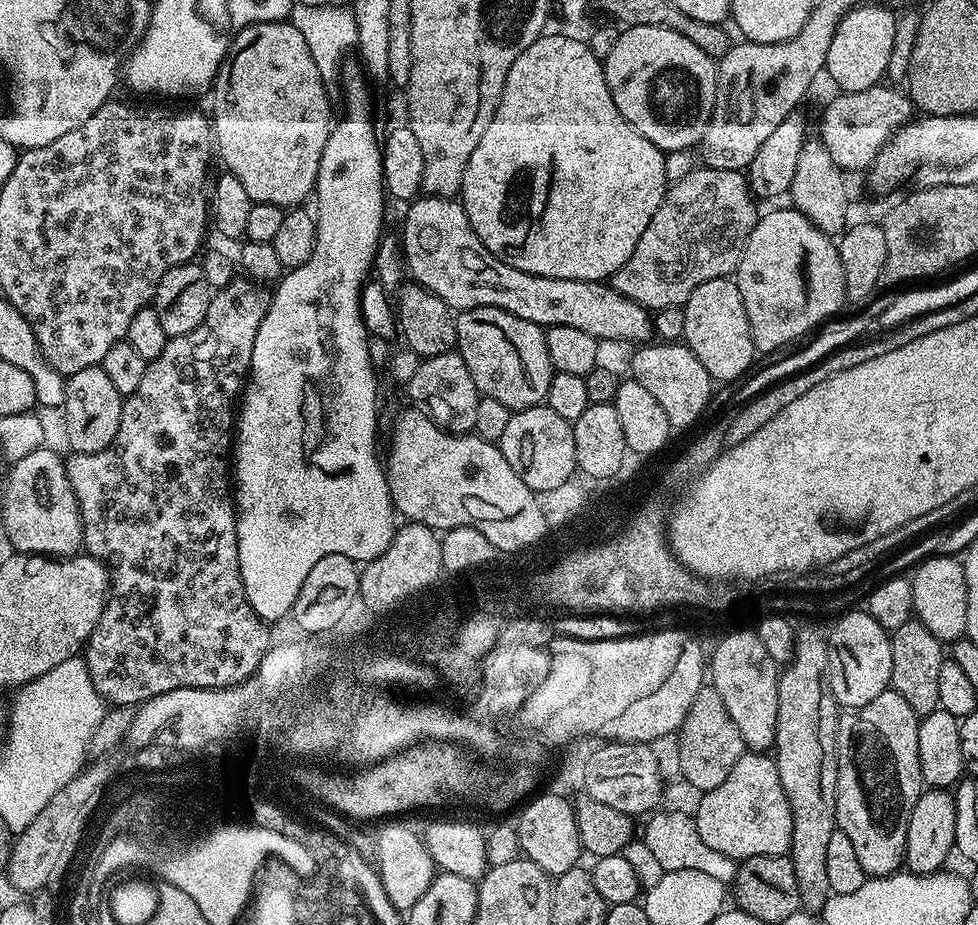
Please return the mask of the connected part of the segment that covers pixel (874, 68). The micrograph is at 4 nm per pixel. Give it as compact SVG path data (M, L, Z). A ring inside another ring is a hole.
M868 2L861 3L859 8L852 8L844 15L838 30L834 30L834 38L830 42L826 65L826 76L837 84L840 92L857 92L874 88L885 79L890 50L893 49L896 19L897 13L891 7L883 8L880 4L868 4Z

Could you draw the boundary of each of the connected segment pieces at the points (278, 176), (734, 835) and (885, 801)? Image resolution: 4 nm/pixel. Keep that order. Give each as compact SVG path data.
M279 18L264 20L260 24L251 24L246 26L232 40L232 45L228 48L228 54L224 61L220 63L220 72L210 89L212 96L212 112L210 111L210 123L214 129L214 144L218 149L218 156L224 159L227 175L238 178L242 190L250 194L254 204L273 204L285 210L293 206L300 206L305 203L304 199L313 195L318 178L318 166L322 162L322 150L326 150L328 135L331 134L334 127L334 115L332 116L332 104L328 101L329 85L322 78L318 70L318 65L314 63L314 58L310 55L310 46L306 46L306 38L302 38L293 24L285 22Z
M745 751L734 770L726 774L722 786L703 793L694 811L695 824L702 841L713 850L743 862L755 856L783 856L792 847L792 811L778 778L778 766L771 755Z
M895 690L878 694L874 702L866 706L845 711L836 722L836 761L838 782L836 783L836 827L850 838L858 854L865 877L890 876L904 864L906 830L910 814L922 791L920 763L918 762L918 726L921 717L910 710L906 698Z

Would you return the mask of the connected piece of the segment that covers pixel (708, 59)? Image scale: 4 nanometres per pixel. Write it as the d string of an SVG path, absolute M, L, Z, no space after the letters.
M634 25L625 27L621 31L618 42L614 42L614 50L610 50L610 54L602 63L606 86L614 98L614 106L618 106L622 118L626 118L626 122L630 122L630 126L634 126L634 130L638 130L638 134L642 134L642 138L646 138L651 144L658 146L663 153L692 150L703 141L706 126L710 122L712 111L716 108L716 89L718 87L718 64L713 57L706 54L706 50L700 50L698 46L694 46L694 42L690 42L690 38L684 38L682 34L678 34L674 30L666 30L662 26Z

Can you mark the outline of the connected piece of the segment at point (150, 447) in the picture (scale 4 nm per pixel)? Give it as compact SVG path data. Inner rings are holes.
M247 278L233 279L231 284L225 288L219 289L209 299L208 309L206 310L206 318L194 330L190 330L190 334L182 334L181 336L174 336L169 338L166 346L159 354L150 361L147 361L144 377L142 382L138 385L138 390L134 390L134 394L126 397L124 405L122 406L122 422L118 426L118 434L114 438L114 442L110 446L106 446L106 450L98 450L94 454L86 454L85 452L77 452L69 455L66 460L66 467L68 469L68 481L76 495L76 501L80 507L80 517L84 523L84 543L82 545L83 551L87 555L95 556L97 560L103 560L109 573L110 573L110 591L108 594L108 601L104 604L104 609L100 615L100 625L97 626L92 632L92 637L89 638L88 643L82 649L82 659L90 678L94 682L96 692L104 699L109 705L133 705L139 706L145 700L150 700L156 695L166 694L167 691L178 690L179 688L229 688L232 684L240 684L256 674L262 658L268 652L270 647L270 640L268 640L269 625L258 618L258 614L254 614L254 610L250 606L250 602L244 593L244 583L242 582L242 574L240 573L240 563L238 562L238 538L236 537L236 509L234 507L234 492L230 487L230 449L234 444L234 408L232 412L232 403L237 403L238 397L242 392L242 378L247 377L252 367L252 351L254 350L254 338L258 334L258 326L262 326L262 318L266 318L266 310L268 309L268 302L270 299L270 292L263 283L253 282Z

